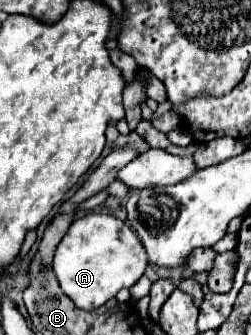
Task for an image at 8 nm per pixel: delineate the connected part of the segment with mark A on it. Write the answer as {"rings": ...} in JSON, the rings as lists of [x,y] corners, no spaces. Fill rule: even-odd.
{"rings":[[[87,214],[77,218],[55,252],[55,274],[61,290],[81,310],[95,310],[115,298],[121,288],[133,286],[145,272],[147,252],[137,234],[111,214]]]}

